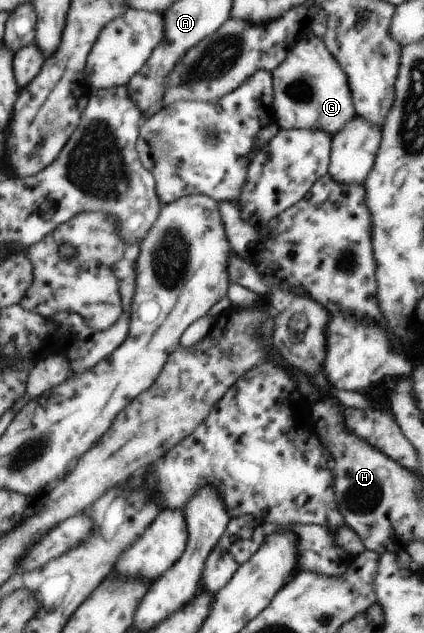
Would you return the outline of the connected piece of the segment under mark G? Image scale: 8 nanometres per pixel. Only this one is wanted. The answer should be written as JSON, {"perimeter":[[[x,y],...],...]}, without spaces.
{"perimeter":[[[319,30],[303,38],[272,76],[276,121],[281,130],[322,129],[335,135],[358,113],[348,74],[325,45]]]}

